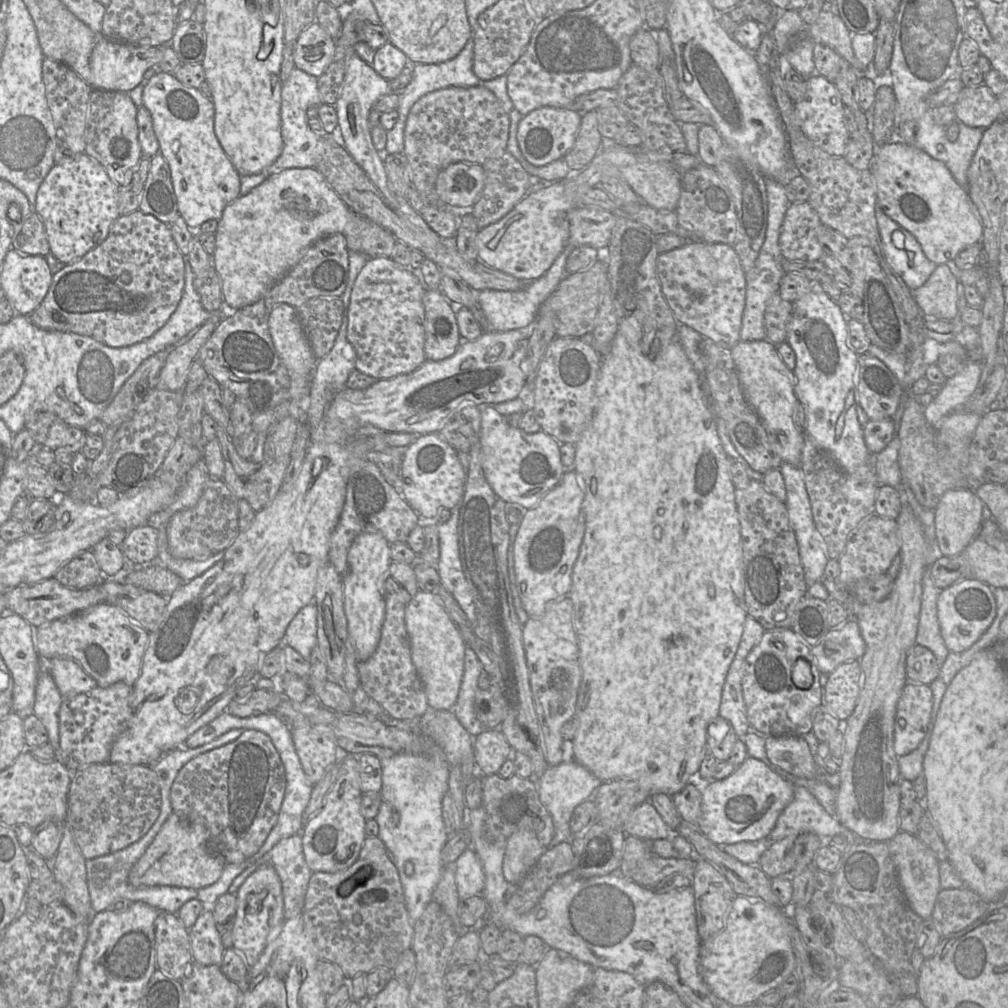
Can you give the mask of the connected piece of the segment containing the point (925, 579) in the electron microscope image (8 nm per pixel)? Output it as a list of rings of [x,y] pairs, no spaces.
[[[930,567],[922,577],[922,597],[916,643],[927,647],[935,655],[939,666],[943,664],[948,653],[937,616],[937,599],[940,593],[931,578]]]

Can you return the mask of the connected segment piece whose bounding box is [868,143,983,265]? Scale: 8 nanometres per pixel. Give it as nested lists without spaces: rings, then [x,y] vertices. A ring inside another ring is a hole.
[[[892,143],[880,146],[870,159],[869,168],[877,187],[877,200],[883,212],[909,231],[920,244],[925,256],[932,262],[946,264],[954,260],[964,248],[982,242],[983,227],[969,205],[969,195],[952,176],[947,166],[923,150],[906,144]]]

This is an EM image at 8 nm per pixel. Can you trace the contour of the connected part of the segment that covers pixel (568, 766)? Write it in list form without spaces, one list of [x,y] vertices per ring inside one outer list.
[[[560,762],[558,765],[547,766],[543,774],[536,780],[536,786],[541,803],[550,813],[555,834],[548,847],[561,842],[571,842],[573,834],[570,829],[570,819],[575,808],[582,802],[591,799],[602,782],[577,762]]]

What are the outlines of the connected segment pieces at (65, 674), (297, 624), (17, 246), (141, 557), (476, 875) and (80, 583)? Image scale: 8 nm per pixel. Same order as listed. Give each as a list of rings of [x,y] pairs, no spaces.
[[[69,658],[51,659],[50,673],[63,698],[88,692],[98,686],[96,680],[80,664]]]
[[[309,603],[291,620],[284,636],[284,643],[306,659],[310,659],[314,647],[318,644],[317,614],[316,604]]]
[[[36,212],[27,217],[19,233],[13,237],[12,248],[21,254],[46,256],[50,253],[44,224]]]
[[[148,524],[137,526],[128,531],[124,541],[118,546],[132,566],[156,563],[158,534],[158,529]]]
[[[467,848],[457,858],[455,880],[460,901],[482,894],[485,887],[485,874],[472,849]]]
[[[91,550],[83,551],[64,564],[54,575],[64,586],[82,589],[94,586],[104,579]]]

